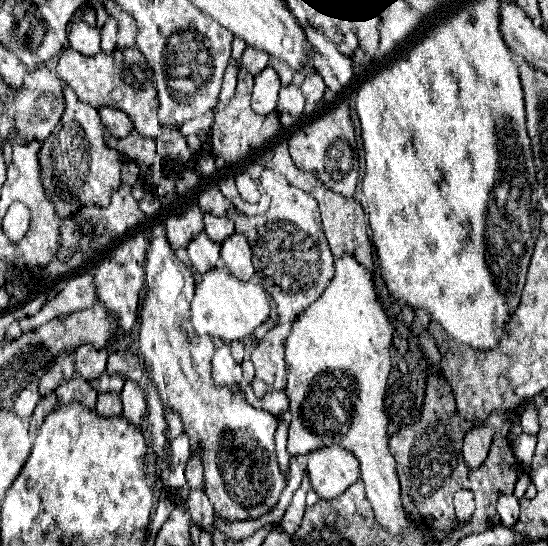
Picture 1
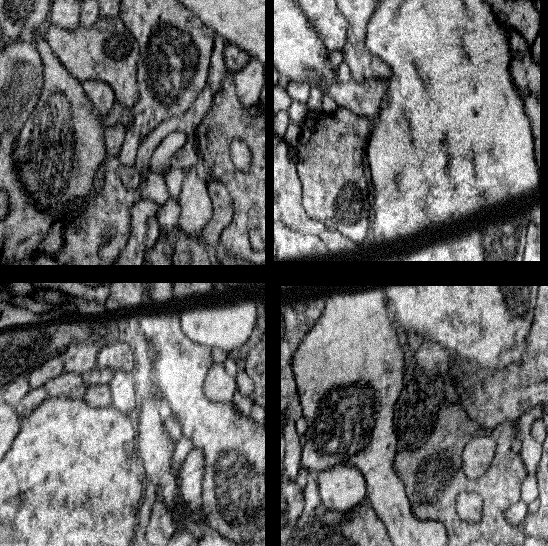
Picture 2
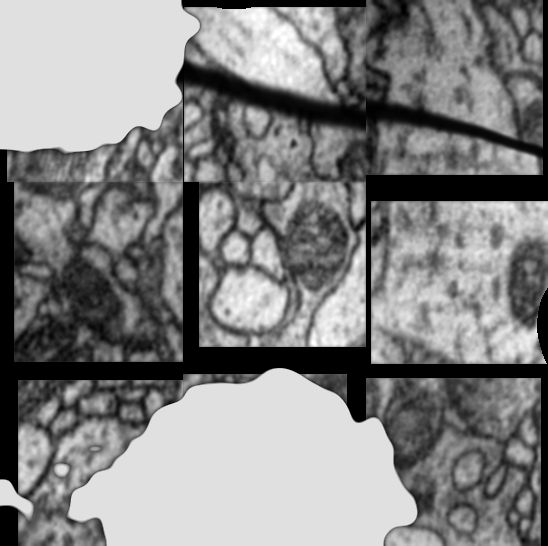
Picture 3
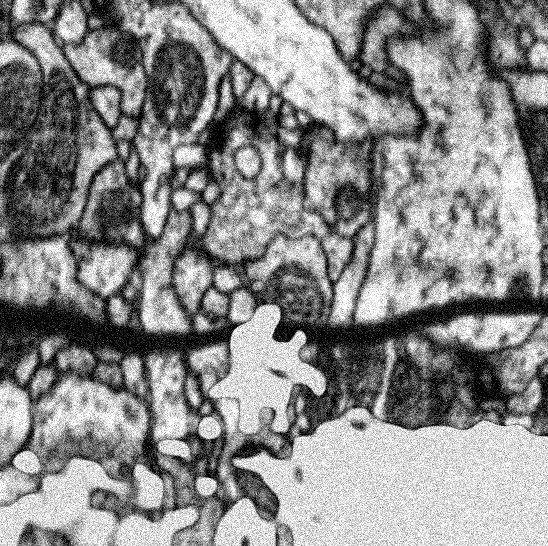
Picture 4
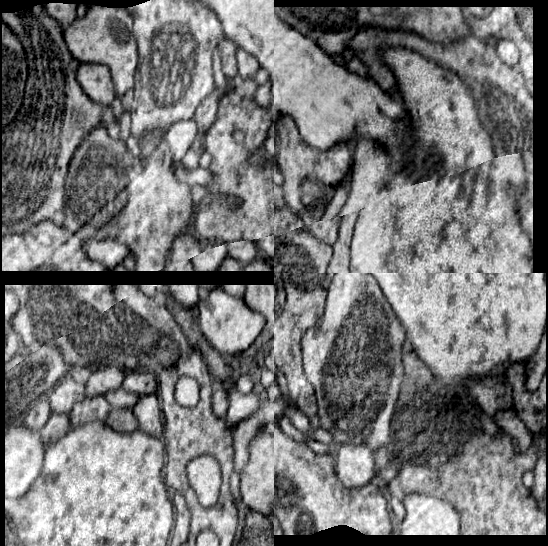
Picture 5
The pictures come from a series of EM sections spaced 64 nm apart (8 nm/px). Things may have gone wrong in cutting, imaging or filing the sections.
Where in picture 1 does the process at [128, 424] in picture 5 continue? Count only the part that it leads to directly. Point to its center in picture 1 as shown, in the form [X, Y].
[108, 406]

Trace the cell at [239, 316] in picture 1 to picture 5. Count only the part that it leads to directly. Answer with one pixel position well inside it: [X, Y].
[231, 327]

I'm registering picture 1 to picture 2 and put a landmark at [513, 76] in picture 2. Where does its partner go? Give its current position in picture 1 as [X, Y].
[496, 23]

